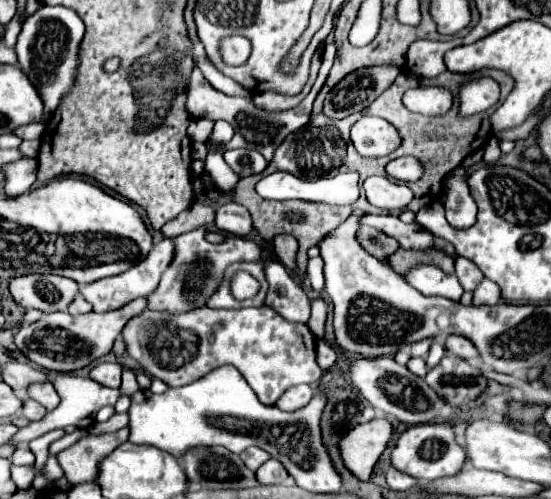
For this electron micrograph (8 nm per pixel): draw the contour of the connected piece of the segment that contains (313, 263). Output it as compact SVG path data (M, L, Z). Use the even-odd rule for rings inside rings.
M320 256L309 258L307 262L307 278L313 286L313 290L321 292L325 286L325 278L323 278L323 260Z

